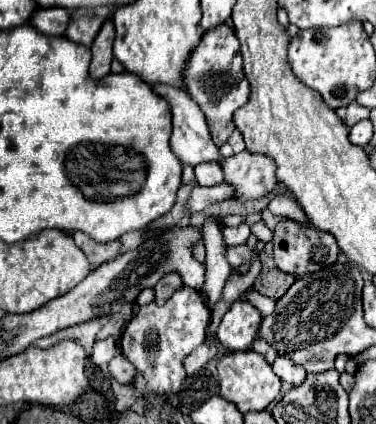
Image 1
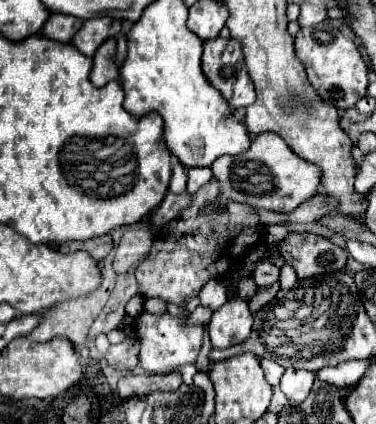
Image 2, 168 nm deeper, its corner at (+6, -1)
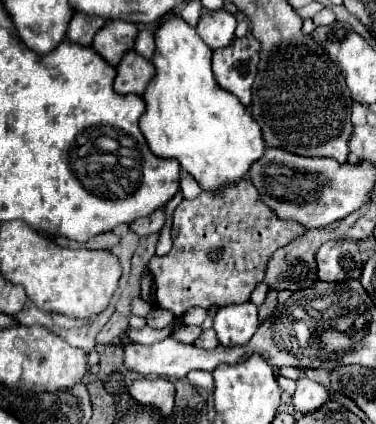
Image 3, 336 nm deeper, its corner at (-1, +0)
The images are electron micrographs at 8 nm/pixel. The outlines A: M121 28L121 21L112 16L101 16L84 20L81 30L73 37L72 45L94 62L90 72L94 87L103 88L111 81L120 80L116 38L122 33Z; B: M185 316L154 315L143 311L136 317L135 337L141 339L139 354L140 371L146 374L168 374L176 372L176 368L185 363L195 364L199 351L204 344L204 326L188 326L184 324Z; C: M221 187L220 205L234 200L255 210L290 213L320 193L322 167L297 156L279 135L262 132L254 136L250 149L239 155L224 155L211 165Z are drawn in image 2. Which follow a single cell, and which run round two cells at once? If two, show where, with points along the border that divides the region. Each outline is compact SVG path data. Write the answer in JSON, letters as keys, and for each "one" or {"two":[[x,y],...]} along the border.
{"A":{"two":[[115,38],[107,38],[96,49],[92,57]]},"B":"one","C":"one"}

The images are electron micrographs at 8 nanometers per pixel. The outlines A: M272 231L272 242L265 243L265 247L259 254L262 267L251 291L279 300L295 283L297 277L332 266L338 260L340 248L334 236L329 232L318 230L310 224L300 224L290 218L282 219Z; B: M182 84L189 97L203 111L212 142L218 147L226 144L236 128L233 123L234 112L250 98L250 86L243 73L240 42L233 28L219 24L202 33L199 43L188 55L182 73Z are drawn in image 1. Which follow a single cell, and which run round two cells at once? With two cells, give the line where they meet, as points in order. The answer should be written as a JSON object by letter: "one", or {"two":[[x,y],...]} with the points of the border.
{"A":{"two":[[272,242],[273,262],[282,271],[293,274],[296,277]]},"B":"one"}

